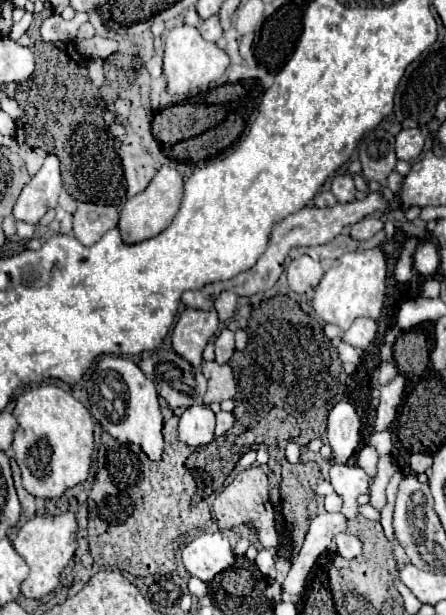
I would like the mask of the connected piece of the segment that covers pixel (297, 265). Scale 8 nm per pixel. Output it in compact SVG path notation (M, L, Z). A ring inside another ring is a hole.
M300 256L300 258L294 258L290 264L288 264L288 270L286 270L286 276L288 276L288 286L298 292L298 294L304 294L306 290L310 288L316 288L320 278L324 276L324 270L320 266L318 260L312 260L310 256Z

